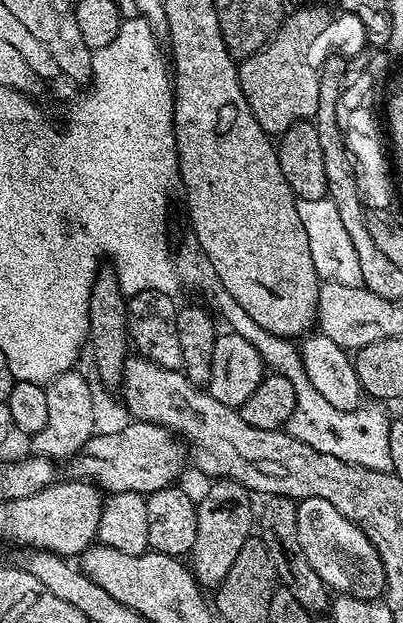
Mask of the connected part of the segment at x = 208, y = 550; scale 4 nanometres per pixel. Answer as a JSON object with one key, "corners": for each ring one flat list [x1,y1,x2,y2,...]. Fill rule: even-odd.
{"corners":[[216,479,209,485,211,485,209,490,197,502,195,544,192,545,189,553,193,574,196,576,197,582,207,590,220,586,223,579,226,578,227,572,231,570,231,565,235,562,239,550,251,537,252,526,255,526,255,506,253,510,251,504,253,498,245,486,233,479]]}

